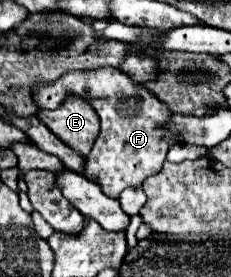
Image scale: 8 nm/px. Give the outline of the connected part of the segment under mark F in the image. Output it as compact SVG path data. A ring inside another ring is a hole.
M95 68L95 70L77 70L67 72L59 80L49 86L41 86L35 90L35 102L41 110L55 110L61 106L67 94L77 94L85 98L101 118L101 132L97 136L95 148L87 158L85 176L95 180L101 190L119 198L121 190L137 188L145 178L157 174L165 162L169 142L163 138L161 122L169 118L167 106L157 100L155 94L149 94L143 86L131 82L127 74L117 68Z

